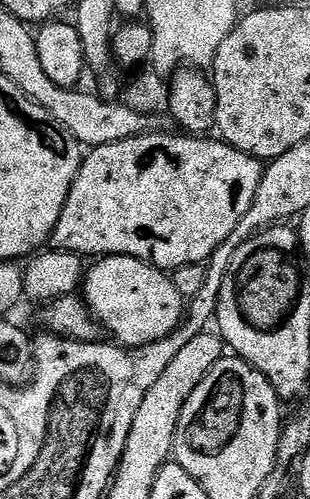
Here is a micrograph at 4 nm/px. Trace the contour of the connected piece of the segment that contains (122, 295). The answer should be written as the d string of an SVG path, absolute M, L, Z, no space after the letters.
M105 255L93 263L96 264L89 266L83 276L82 298L93 320L103 330L105 327L119 346L143 349L179 327L185 316L186 300L159 267L125 255Z

